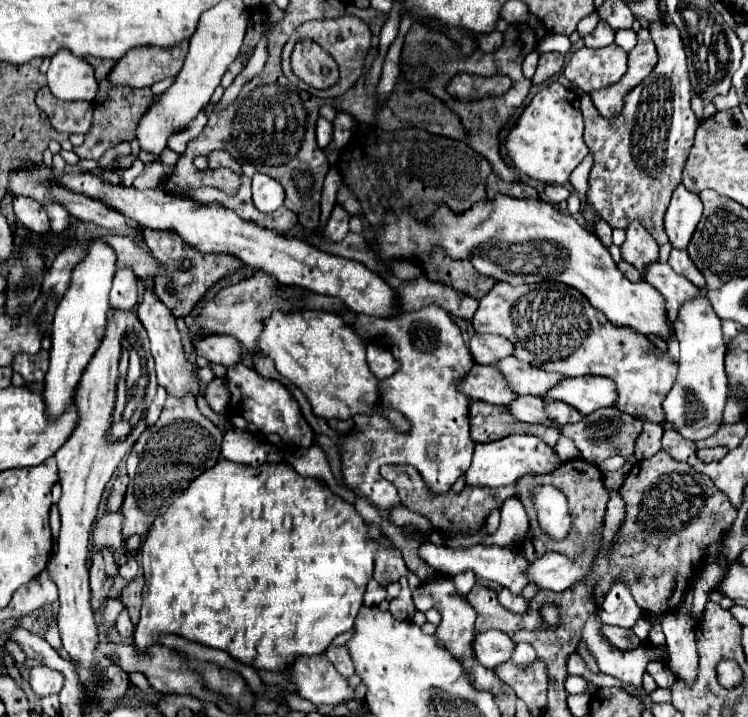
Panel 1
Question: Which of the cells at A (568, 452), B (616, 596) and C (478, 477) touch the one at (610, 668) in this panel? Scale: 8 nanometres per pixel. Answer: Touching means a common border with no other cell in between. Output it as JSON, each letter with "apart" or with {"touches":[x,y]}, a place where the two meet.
{"A":"apart","B":{"touches":[600,618]},"C":"apart"}

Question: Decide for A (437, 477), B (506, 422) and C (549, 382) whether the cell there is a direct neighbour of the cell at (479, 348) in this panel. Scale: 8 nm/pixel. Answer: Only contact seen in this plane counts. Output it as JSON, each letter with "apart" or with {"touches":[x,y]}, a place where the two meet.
{"A":{"touches":[471,352]},"B":"apart","C":{"touches":[504,358]}}

